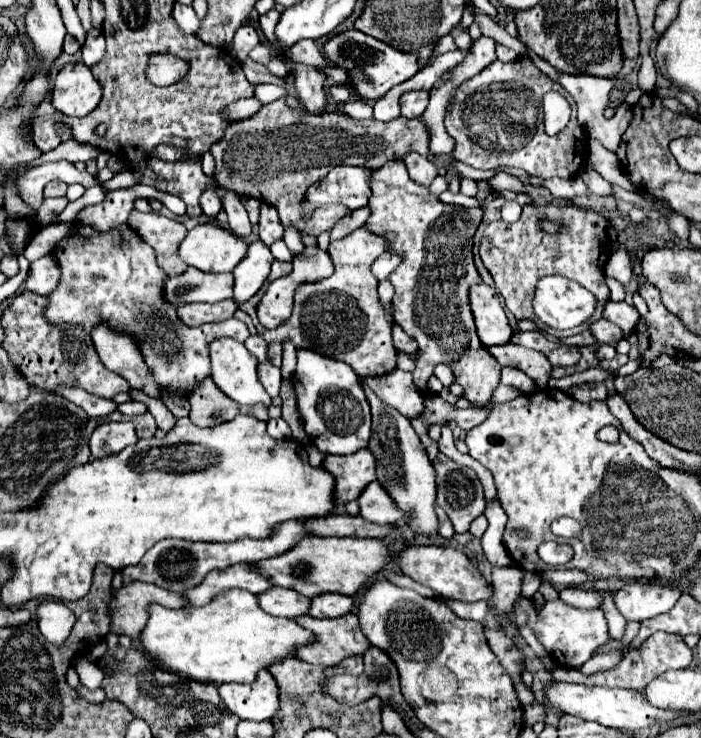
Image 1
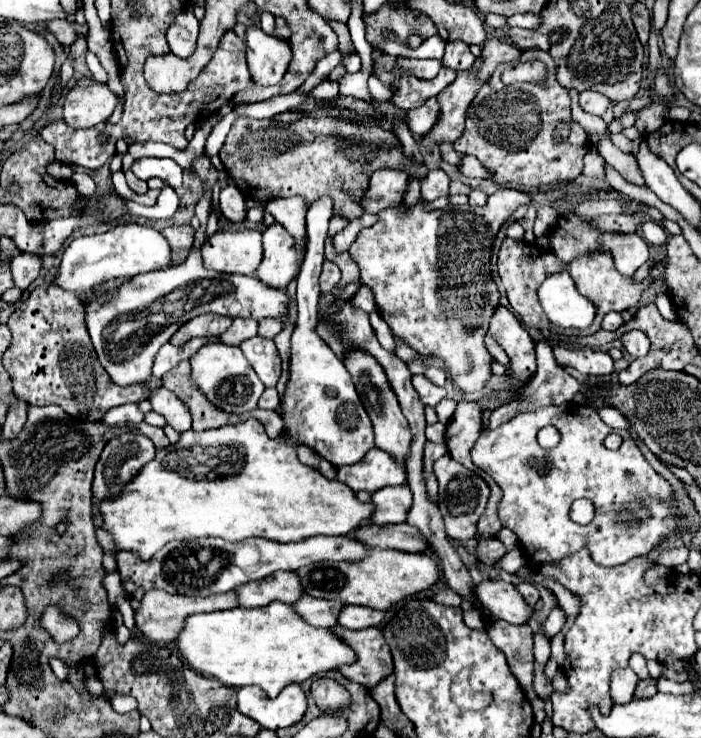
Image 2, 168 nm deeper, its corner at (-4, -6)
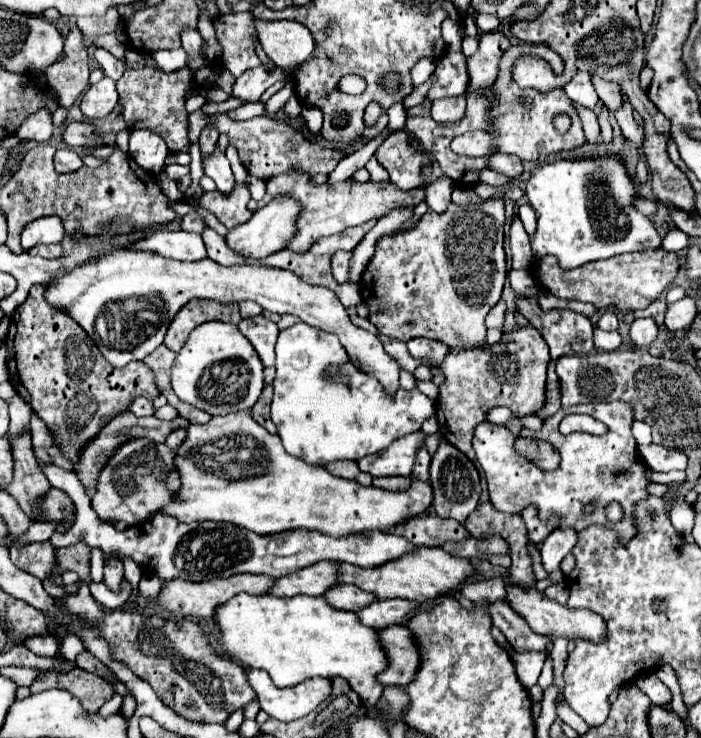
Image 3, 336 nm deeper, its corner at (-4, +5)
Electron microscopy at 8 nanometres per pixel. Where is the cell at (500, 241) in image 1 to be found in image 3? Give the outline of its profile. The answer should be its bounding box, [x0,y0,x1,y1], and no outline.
[536,248,680,312]

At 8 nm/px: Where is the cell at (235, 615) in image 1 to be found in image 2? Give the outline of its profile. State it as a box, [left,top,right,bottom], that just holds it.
[178,603,356,699]

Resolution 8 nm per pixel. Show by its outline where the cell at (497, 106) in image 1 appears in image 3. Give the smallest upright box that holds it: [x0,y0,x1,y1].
[452,44,586,162]

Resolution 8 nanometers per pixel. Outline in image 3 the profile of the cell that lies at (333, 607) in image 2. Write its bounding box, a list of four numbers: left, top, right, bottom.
[324,584,374,612]

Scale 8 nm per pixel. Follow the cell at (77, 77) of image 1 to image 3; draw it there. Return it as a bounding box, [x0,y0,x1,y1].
[80,78,118,120]

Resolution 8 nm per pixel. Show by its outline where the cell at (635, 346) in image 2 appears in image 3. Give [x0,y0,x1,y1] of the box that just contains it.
[630,318,658,348]

